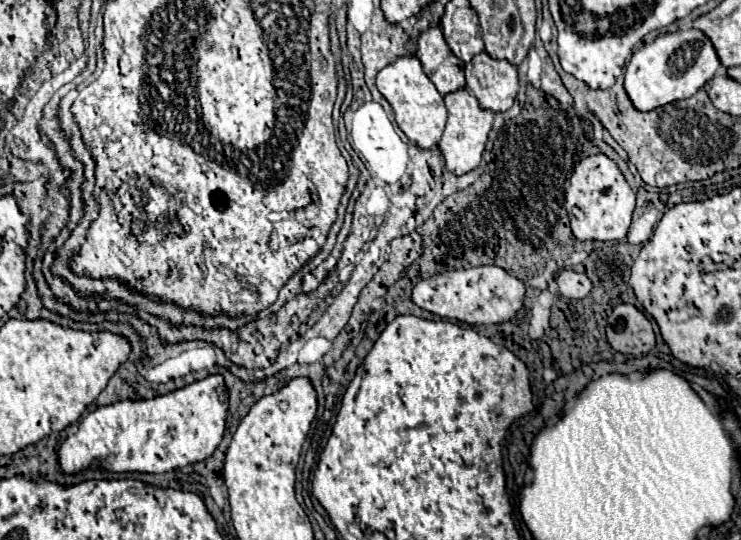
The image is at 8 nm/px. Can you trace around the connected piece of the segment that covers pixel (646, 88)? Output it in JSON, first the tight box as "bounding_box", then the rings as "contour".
{"bounding_box":[624,28,720,112],"contour":[[[686,28],[682,32],[660,34],[654,42],[638,48],[626,68],[624,88],[632,104],[638,110],[648,112],[674,100],[690,98],[718,72],[718,68],[720,60],[716,58],[716,50],[712,50],[708,36],[696,28]]]}

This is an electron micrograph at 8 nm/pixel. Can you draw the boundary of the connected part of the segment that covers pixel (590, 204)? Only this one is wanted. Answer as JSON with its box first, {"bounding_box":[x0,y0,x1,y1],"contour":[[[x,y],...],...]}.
{"bounding_box":[566,154,636,240],"contour":[[[594,154],[576,164],[566,192],[566,210],[572,232],[578,240],[624,240],[634,212],[636,194],[624,180],[614,160],[604,154]]]}

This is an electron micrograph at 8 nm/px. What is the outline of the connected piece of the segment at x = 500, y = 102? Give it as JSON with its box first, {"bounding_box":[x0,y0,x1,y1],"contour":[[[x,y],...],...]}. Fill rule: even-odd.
{"bounding_box":[466,52,518,112],"contour":[[[486,52],[476,54],[466,64],[466,88],[480,100],[480,104],[492,112],[506,112],[518,94],[518,68],[504,60],[494,60]]]}

